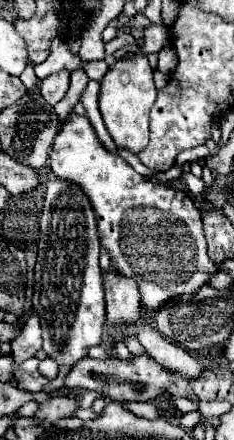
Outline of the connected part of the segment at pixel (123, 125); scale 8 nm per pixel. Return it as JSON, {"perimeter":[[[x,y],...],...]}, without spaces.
{"perimeter":[[[137,53],[133,59],[117,61],[117,65],[107,71],[101,83],[103,85],[99,97],[99,111],[103,115],[105,127],[117,147],[137,155],[149,143],[149,111],[157,97],[157,89],[153,85],[153,71],[149,67],[147,57],[143,53]]]}

